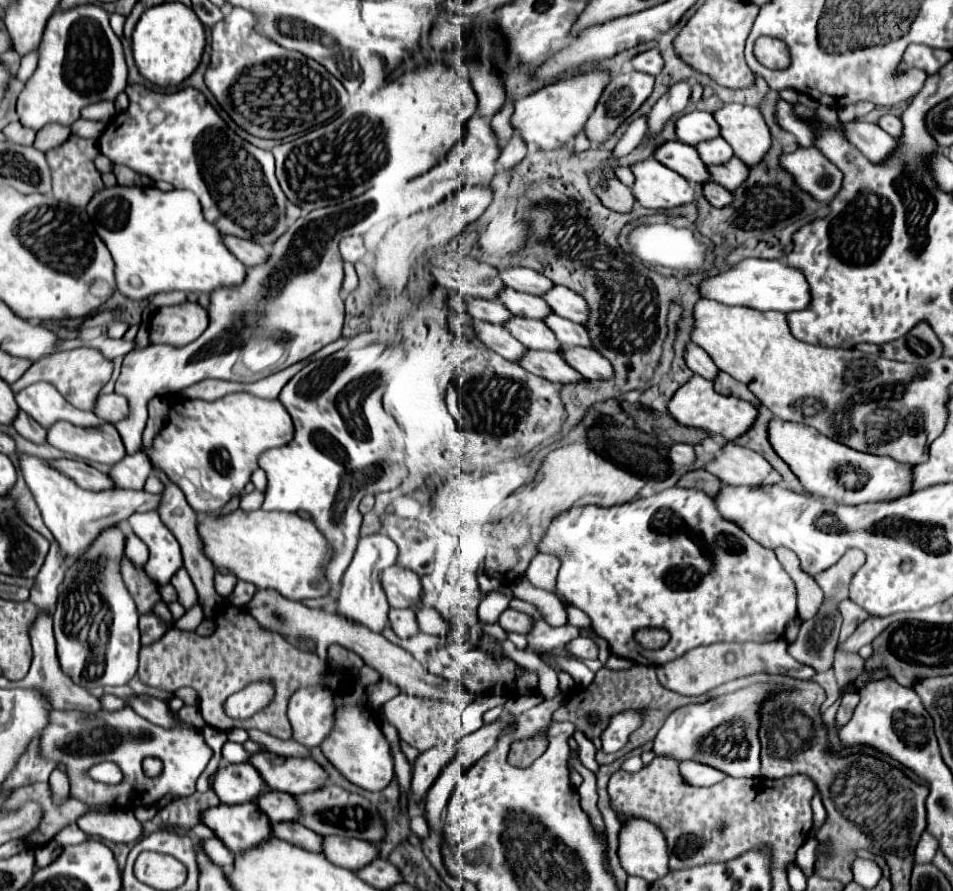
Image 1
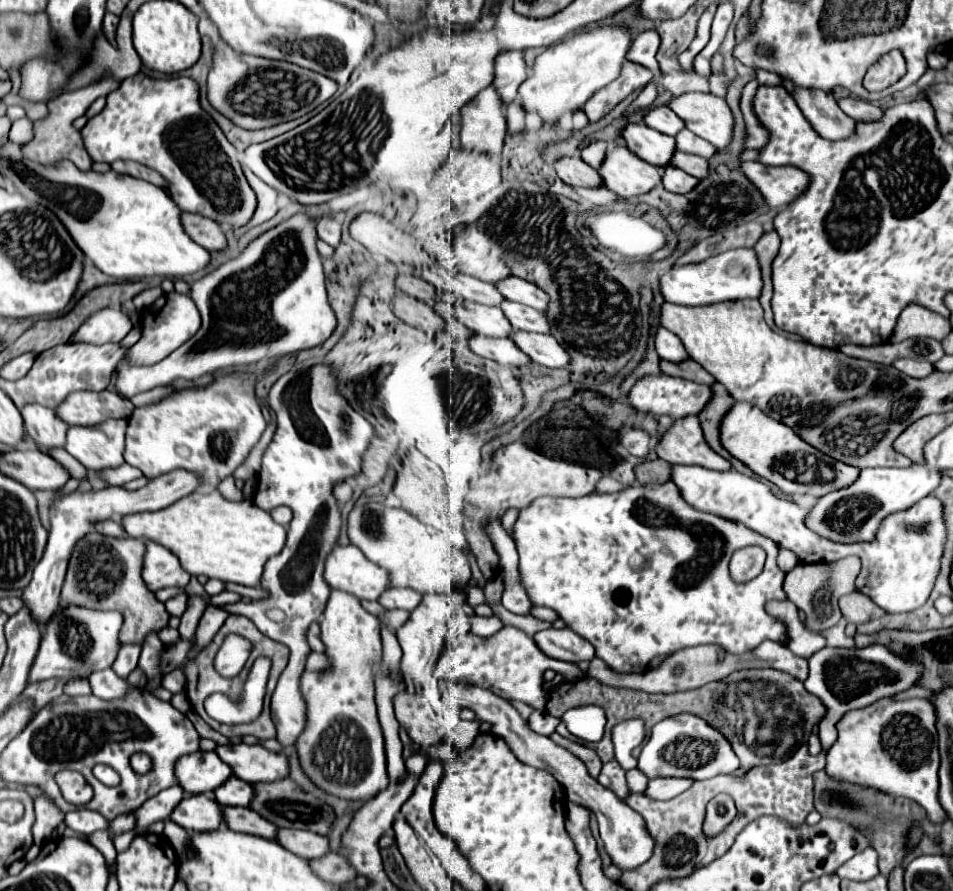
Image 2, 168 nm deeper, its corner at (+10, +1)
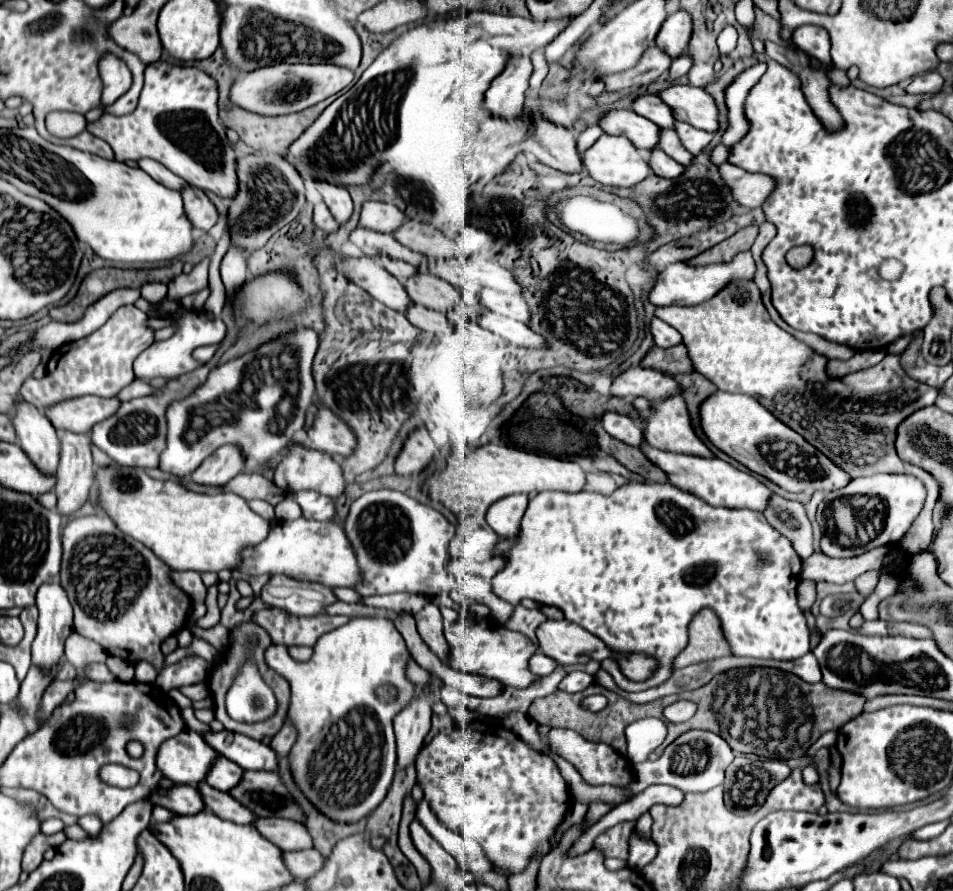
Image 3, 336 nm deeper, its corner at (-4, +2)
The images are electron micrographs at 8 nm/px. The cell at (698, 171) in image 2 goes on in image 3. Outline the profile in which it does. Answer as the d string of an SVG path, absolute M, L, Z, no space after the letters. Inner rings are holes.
M662 130L662 132L664 132L664 144L660 144L660 148L662 148L668 156L672 156L676 162L680 162L680 164L684 164L684 166L692 166L692 164L694 164L694 154L690 154L690 152L682 146L678 134L676 134L674 130Z

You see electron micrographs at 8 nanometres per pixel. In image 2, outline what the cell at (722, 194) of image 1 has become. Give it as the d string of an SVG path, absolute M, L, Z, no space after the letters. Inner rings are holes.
M666 165L664 173L662 173L662 185L664 189L672 191L672 193L688 193L696 187L698 179L690 177L688 173L684 173L682 169L678 167L672 167L672 165Z

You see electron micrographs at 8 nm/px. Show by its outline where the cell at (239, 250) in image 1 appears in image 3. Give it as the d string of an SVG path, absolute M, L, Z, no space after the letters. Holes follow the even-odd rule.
M184 188L182 198L184 198L184 212L194 228L208 232L218 222L218 212L202 190Z

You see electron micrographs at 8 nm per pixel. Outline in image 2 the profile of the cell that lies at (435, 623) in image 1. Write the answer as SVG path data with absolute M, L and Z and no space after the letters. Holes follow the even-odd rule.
M396 609L396 611L384 611L384 613L380 615L380 621L382 621L384 625L388 625L388 627L400 629L400 627L408 621L408 615L410 615L410 613L406 613L406 611L402 611L402 609Z

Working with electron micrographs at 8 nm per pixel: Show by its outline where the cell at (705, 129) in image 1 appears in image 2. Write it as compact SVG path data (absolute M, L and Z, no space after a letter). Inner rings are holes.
M654 107L644 115L644 123L664 135L674 137L678 133L678 129L684 127L684 123L676 117L674 111L666 109L666 107Z

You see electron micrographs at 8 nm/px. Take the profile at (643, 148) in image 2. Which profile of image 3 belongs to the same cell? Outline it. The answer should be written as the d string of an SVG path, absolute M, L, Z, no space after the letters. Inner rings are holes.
M610 110L602 122L600 128L606 134L614 134L614 136L628 136L628 140L632 140L632 144L636 144L636 148L652 152L654 148L658 148L660 142L660 132L662 128L650 120L646 120L644 116L638 116L632 110Z

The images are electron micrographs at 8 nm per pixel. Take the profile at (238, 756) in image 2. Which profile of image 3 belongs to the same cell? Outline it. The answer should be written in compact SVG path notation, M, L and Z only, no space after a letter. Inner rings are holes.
M224 730L224 732L208 734L206 740L208 744L212 744L212 748L216 748L216 752L220 752L220 756L236 762L244 770L272 770L274 772L278 768L276 752L254 738L246 738L242 734Z

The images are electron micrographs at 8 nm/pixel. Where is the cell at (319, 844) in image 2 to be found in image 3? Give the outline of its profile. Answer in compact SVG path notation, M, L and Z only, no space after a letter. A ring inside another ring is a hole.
M260 818L260 822L256 822L254 828L260 830L260 834L264 834L264 838L276 842L276 846L282 848L284 852L314 848L314 838L310 836L308 828L300 822Z

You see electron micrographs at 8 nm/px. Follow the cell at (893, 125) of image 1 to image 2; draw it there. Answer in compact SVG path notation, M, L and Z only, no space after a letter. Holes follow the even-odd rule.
M844 97L838 101L838 105L854 121L876 121L882 115L882 109L870 105L868 101L856 99L856 97Z

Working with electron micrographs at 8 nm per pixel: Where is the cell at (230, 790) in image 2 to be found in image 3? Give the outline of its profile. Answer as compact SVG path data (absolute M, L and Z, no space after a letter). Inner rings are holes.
M224 756L220 758L220 764L216 764L216 768L212 768L212 772L208 772L208 786L220 790L220 792L230 792L232 788L236 788L242 780L244 770L238 764L232 764L230 760L226 760Z

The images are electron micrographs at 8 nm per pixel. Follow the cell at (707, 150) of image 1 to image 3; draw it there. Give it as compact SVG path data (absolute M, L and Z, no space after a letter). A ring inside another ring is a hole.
M684 122L676 124L676 132L678 132L684 148L688 148L692 154L702 154L704 150L708 150L708 146L712 144L712 138L714 138L714 134L692 128L690 124L684 124Z

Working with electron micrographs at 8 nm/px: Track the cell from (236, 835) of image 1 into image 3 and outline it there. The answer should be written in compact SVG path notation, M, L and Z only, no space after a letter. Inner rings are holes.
M174 786L166 794L156 792L156 796L152 796L152 804L164 806L180 816L194 816L206 808L202 794L196 786Z

